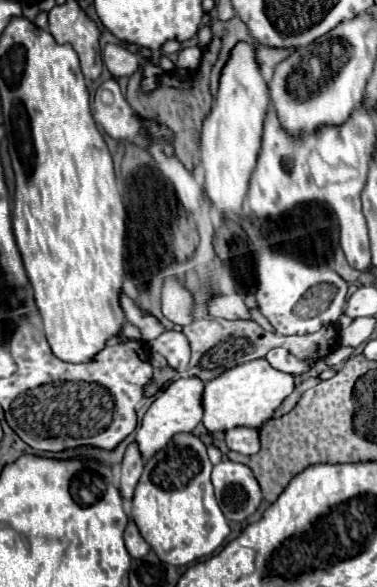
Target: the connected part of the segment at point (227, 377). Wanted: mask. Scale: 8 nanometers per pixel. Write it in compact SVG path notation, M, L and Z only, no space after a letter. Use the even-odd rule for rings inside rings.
M255 359L221 373L205 385L203 393L203 423L209 433L227 431L233 427L261 427L273 417L275 409L295 389L295 375L273 369L267 359Z

